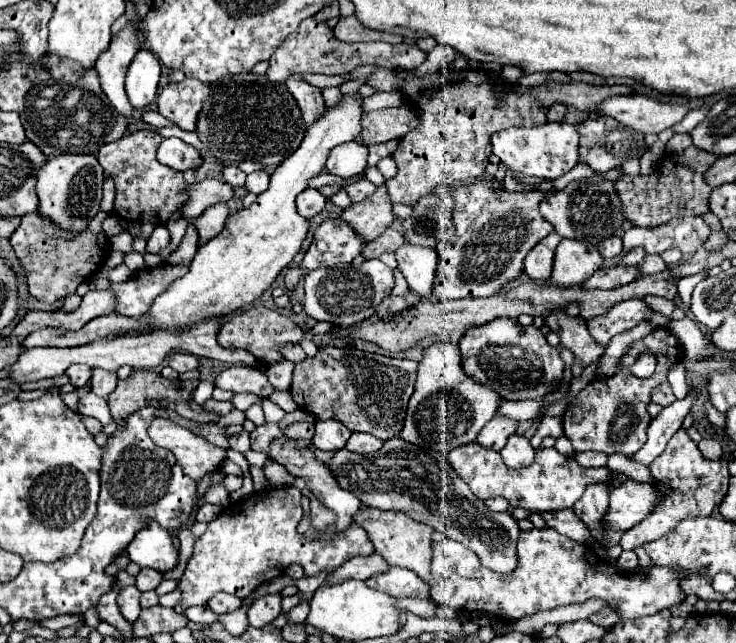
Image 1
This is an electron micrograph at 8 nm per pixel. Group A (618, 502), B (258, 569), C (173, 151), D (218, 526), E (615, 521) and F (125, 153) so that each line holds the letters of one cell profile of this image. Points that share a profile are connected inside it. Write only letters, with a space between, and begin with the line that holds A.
A E
B D
C
F

